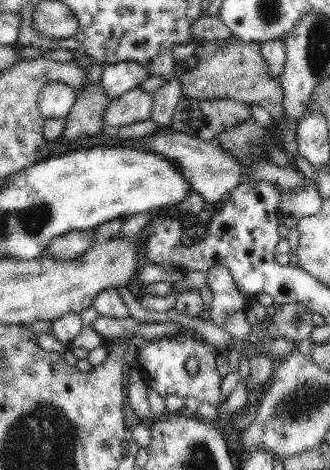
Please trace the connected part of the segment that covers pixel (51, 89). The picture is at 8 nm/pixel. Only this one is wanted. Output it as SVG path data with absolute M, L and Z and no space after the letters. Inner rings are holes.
M52 81L38 93L38 105L41 114L48 119L67 117L75 104L77 91L66 85Z

